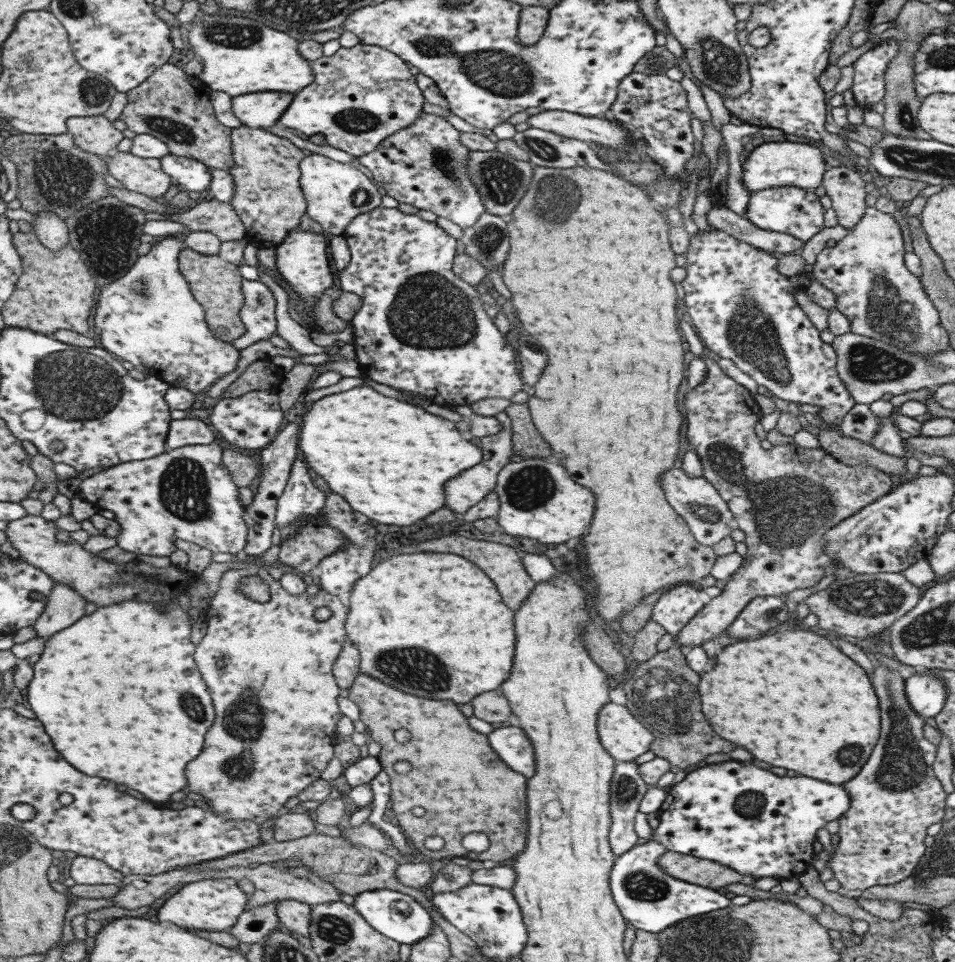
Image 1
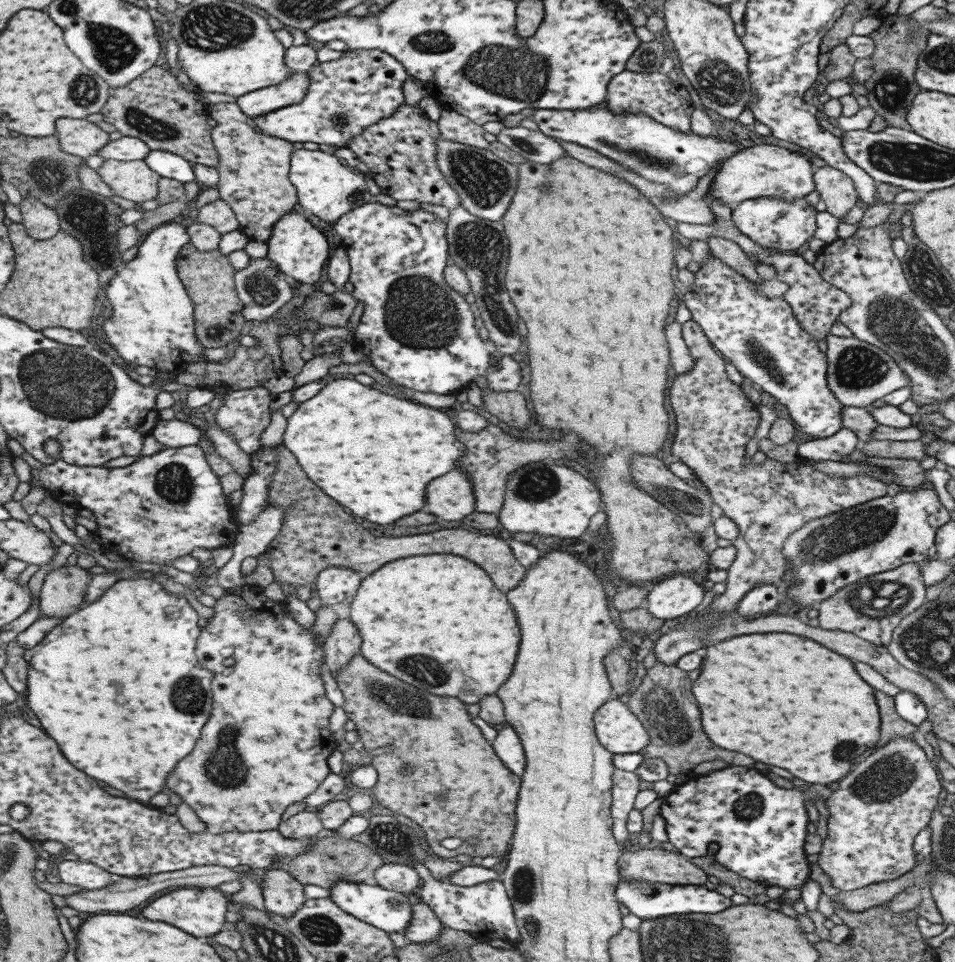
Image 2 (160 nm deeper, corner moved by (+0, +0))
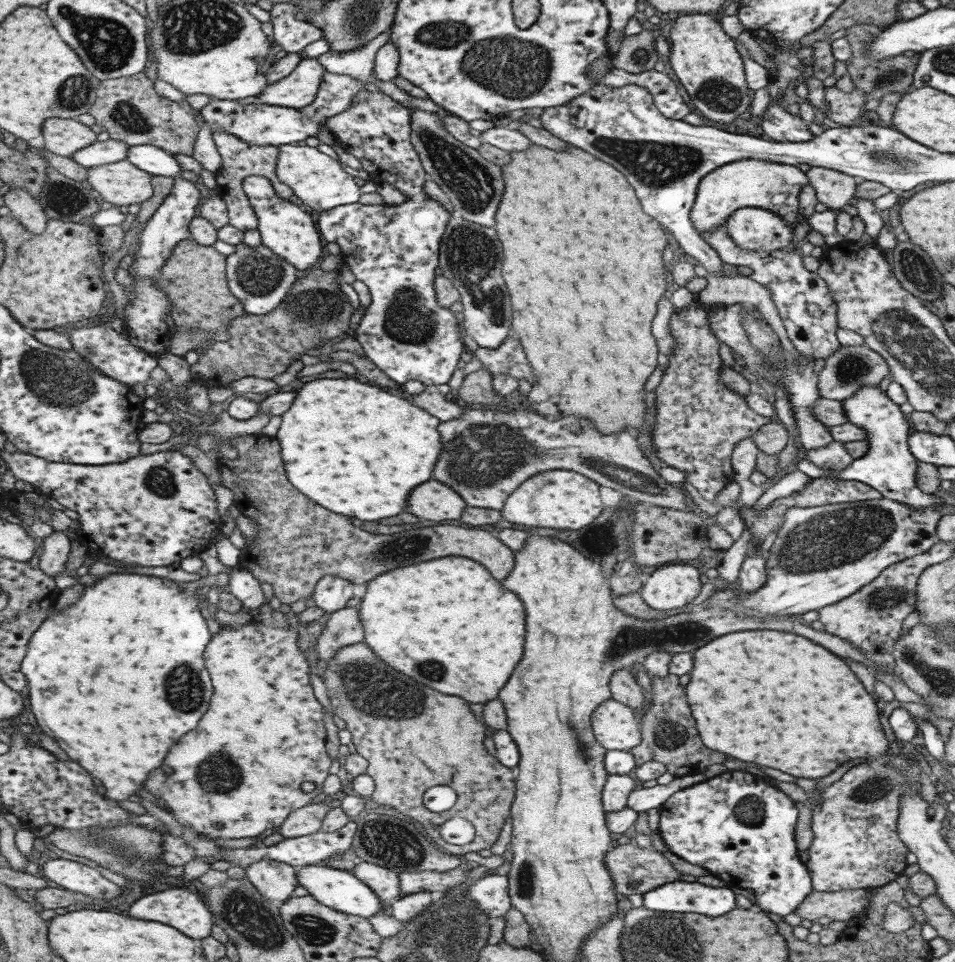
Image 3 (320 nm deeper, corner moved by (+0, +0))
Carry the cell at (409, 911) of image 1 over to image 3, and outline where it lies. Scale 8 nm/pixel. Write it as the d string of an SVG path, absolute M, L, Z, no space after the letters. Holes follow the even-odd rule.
M306 864L298 867L296 872L296 883L307 890L307 894L312 896L319 904L323 904L337 912L370 918L384 908L384 904L370 891L368 886L357 880L351 872L345 869L336 869L321 864Z

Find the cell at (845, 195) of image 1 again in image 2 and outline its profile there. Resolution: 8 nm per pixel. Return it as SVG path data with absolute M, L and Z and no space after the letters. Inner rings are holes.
M824 165L813 173L814 192L823 200L825 211L838 220L857 205L853 182L844 172Z

